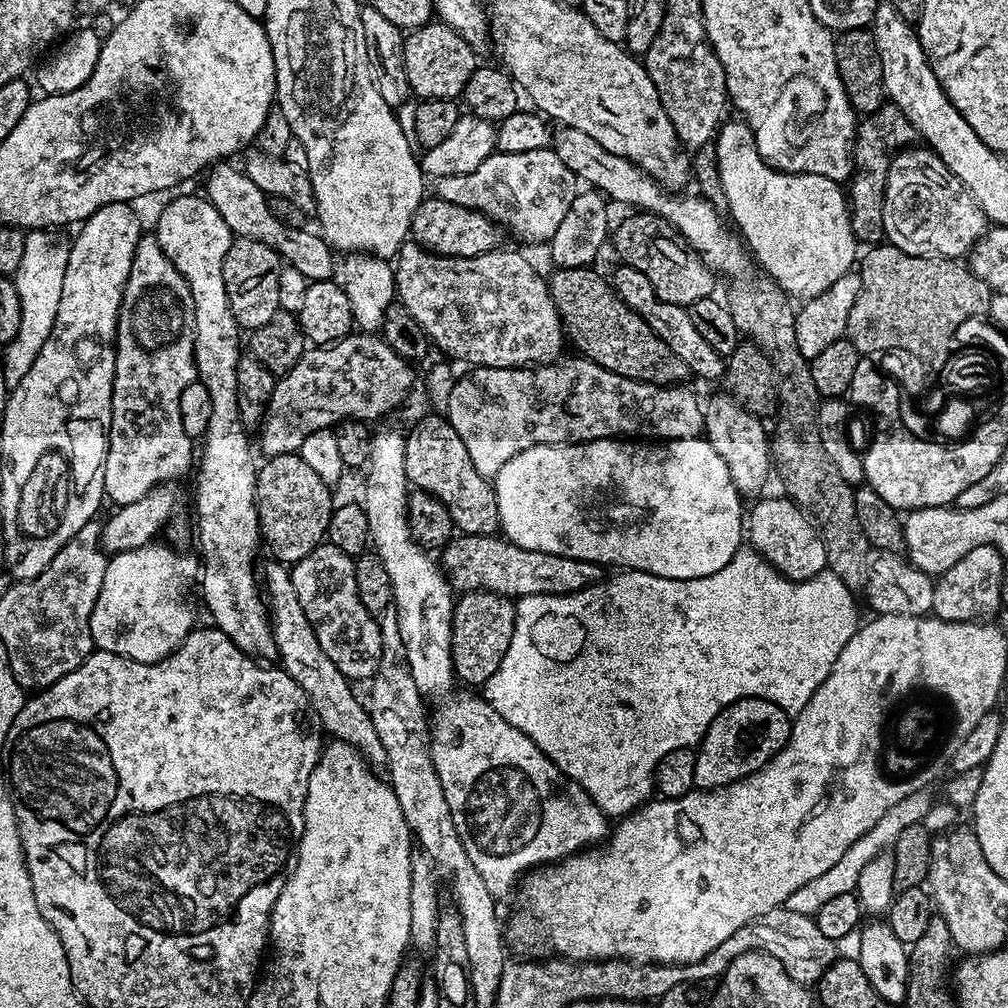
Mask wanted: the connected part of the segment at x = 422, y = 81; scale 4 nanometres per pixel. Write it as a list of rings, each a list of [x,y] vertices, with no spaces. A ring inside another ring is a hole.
[[[429,22],[409,31],[404,42],[404,61],[411,95],[420,100],[456,100],[463,93],[470,74],[478,67],[476,56],[477,51],[443,22]]]

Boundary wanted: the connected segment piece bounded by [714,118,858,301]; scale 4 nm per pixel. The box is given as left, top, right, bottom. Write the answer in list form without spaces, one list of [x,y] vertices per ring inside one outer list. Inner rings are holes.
[[[735,119],[721,123],[714,137],[716,165],[730,220],[732,215],[731,223],[738,229],[755,263],[757,260],[772,275],[769,277],[774,283],[783,292],[788,293],[789,297],[800,296],[801,301],[806,301],[812,296],[822,294],[822,290],[830,290],[830,286],[834,286],[834,282],[838,282],[842,274],[853,271],[858,260],[858,252],[856,256],[858,239],[855,230],[852,229],[849,197],[841,181],[831,180],[818,174],[780,172],[779,169],[772,168],[758,154],[758,146],[754,142],[751,128],[743,119]]]

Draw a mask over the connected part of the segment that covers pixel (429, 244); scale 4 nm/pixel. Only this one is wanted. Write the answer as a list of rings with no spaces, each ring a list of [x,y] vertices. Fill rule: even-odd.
[[[425,198],[421,200],[412,219],[410,236],[427,251],[443,256],[477,256],[497,251],[501,247],[500,232],[501,225],[486,214],[439,198]]]

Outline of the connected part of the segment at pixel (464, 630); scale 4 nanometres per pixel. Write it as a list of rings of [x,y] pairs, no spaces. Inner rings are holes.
[[[496,592],[463,593],[452,610],[452,670],[457,681],[483,686],[502,666],[516,625],[516,606],[509,597]]]

